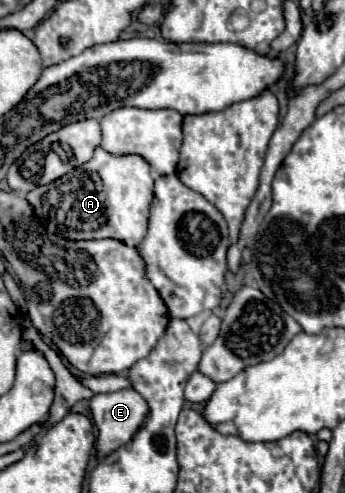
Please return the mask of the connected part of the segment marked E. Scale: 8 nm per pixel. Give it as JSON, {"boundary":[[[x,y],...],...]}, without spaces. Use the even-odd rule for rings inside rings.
{"boundary":[[[123,388],[117,392],[109,392],[109,394],[95,394],[89,402],[91,402],[93,420],[99,428],[99,436],[97,436],[97,444],[95,444],[95,452],[97,452],[99,460],[105,458],[107,454],[115,452],[119,446],[127,444],[147,416],[147,402],[133,388]]]}

